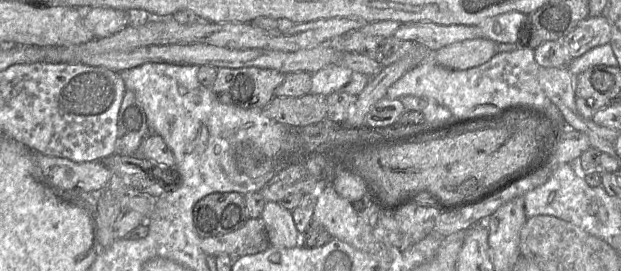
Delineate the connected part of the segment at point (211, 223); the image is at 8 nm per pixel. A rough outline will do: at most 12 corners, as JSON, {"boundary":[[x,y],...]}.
{"boundary":[[211,193],[193,207],[201,239],[249,218],[244,195]]}

